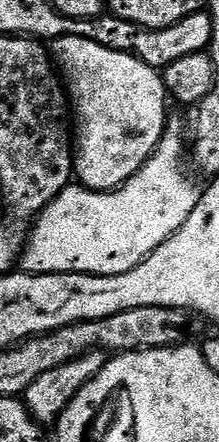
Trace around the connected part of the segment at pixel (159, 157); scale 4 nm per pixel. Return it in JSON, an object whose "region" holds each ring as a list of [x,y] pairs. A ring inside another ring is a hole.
{"region":[[[171,118],[150,160],[118,190],[90,191],[81,185],[65,187],[33,224],[34,232],[28,235],[28,242],[20,256],[21,270],[28,275],[114,275],[120,270],[120,265],[144,261],[160,245],[164,245],[164,241],[168,241],[168,237],[172,237],[184,221],[188,221],[188,213],[192,213],[198,204],[199,188],[194,188],[182,176],[182,167],[178,164],[182,155],[184,159],[184,123]]]}

